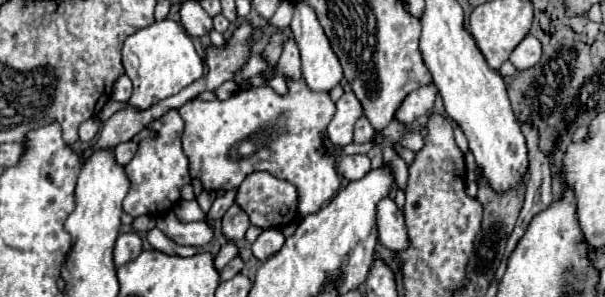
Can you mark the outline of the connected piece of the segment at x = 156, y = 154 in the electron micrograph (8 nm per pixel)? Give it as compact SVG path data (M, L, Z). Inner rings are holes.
M169 110L165 116L155 120L151 124L153 130L159 132L157 138L147 138L139 142L139 150L133 156L133 160L125 166L127 176L131 180L131 190L123 200L123 210L131 214L133 218L147 214L147 216L159 216L173 208L173 204L179 202L179 192L185 184L189 184L189 162L187 156L181 150L181 132L183 132L183 120L177 110Z

